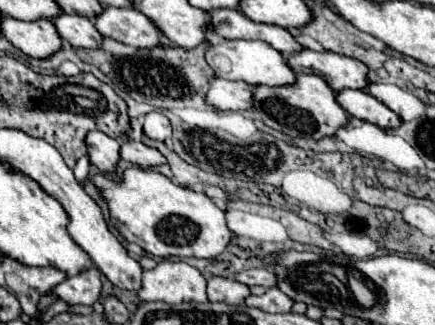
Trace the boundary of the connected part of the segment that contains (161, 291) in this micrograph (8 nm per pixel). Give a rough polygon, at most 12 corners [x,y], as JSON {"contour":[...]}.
{"contour":[[184,261],[142,271],[142,301],[206,303],[206,279]]}

